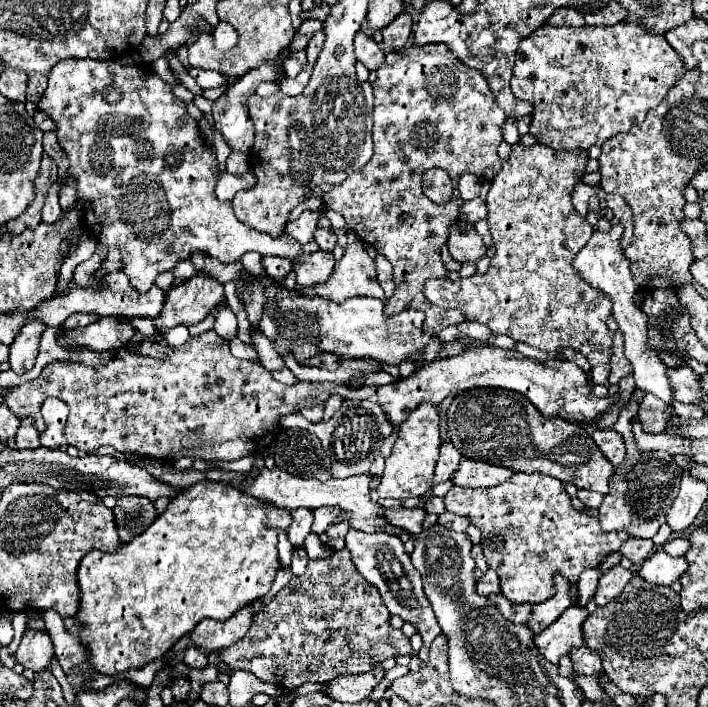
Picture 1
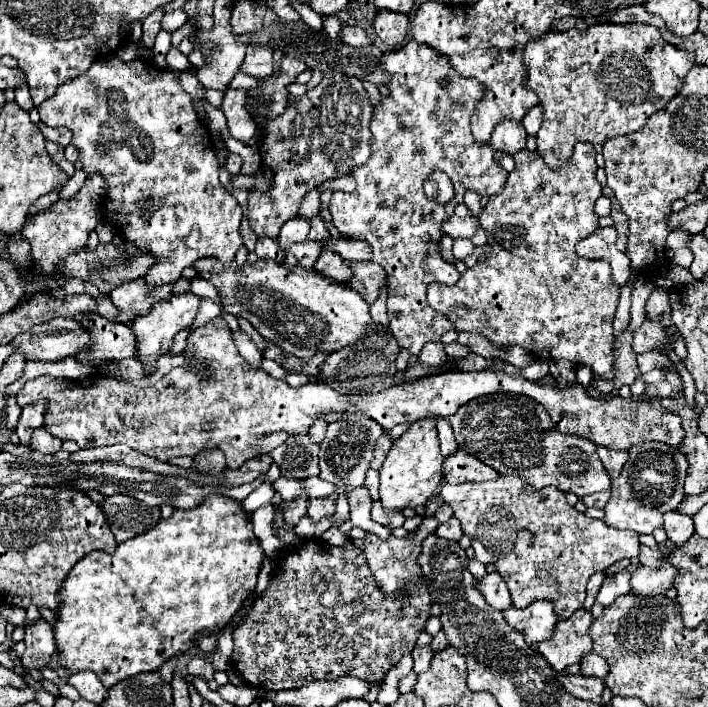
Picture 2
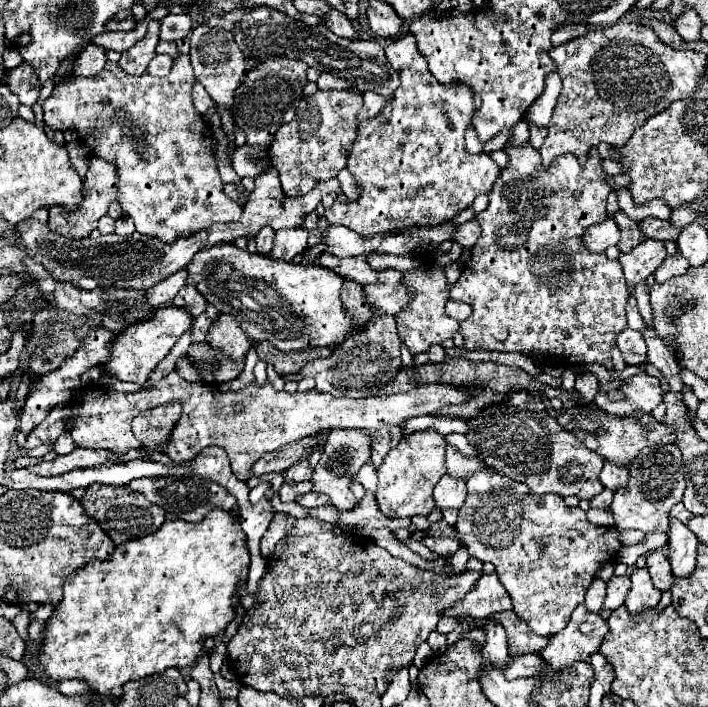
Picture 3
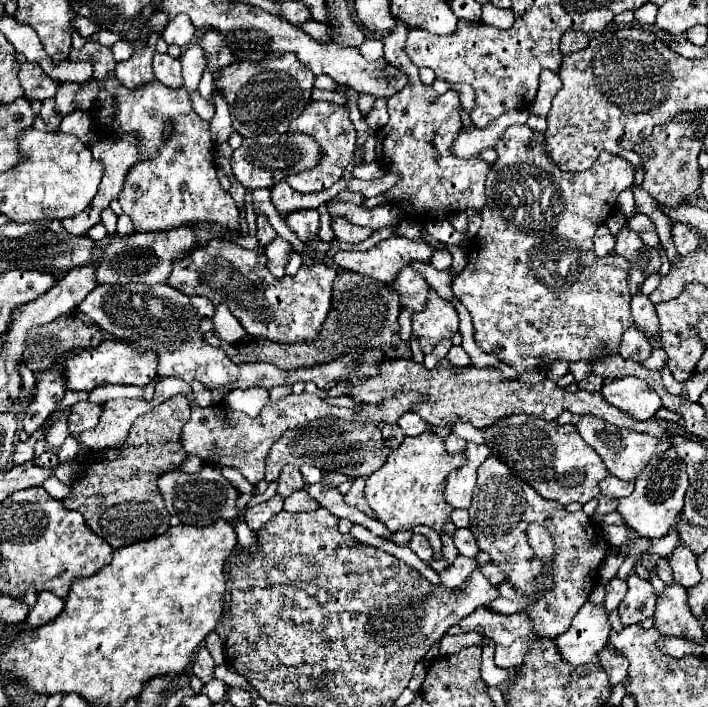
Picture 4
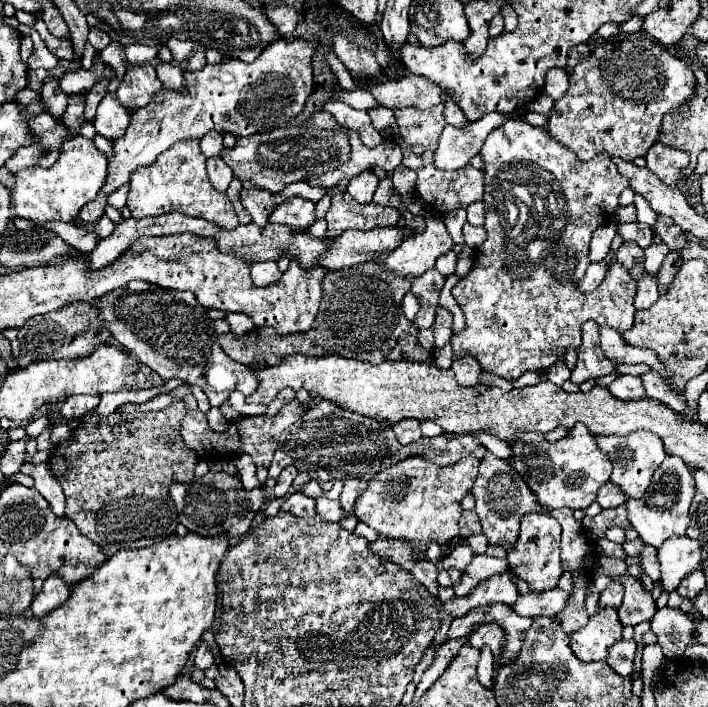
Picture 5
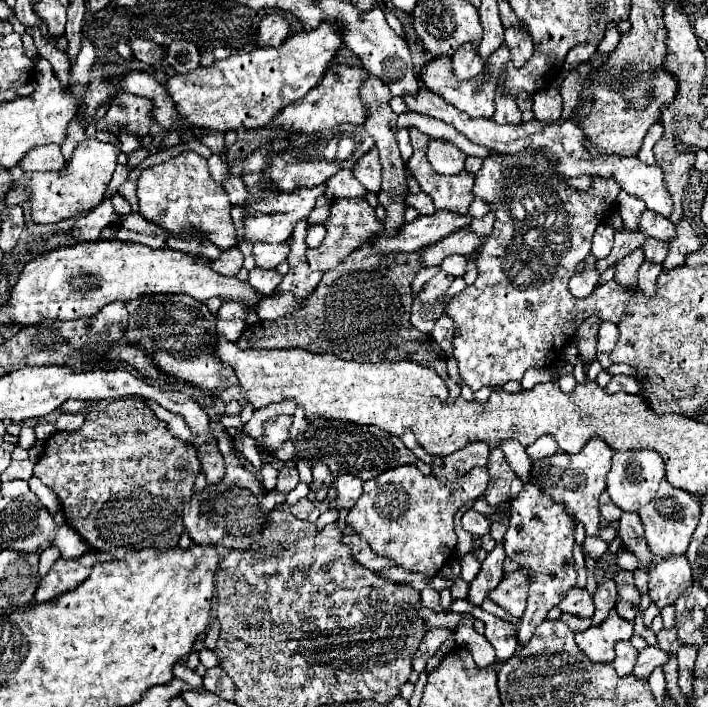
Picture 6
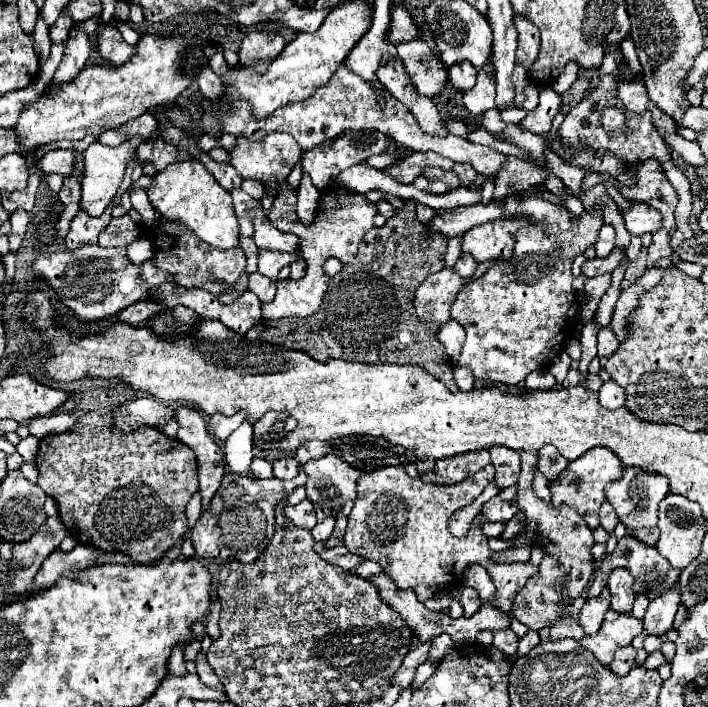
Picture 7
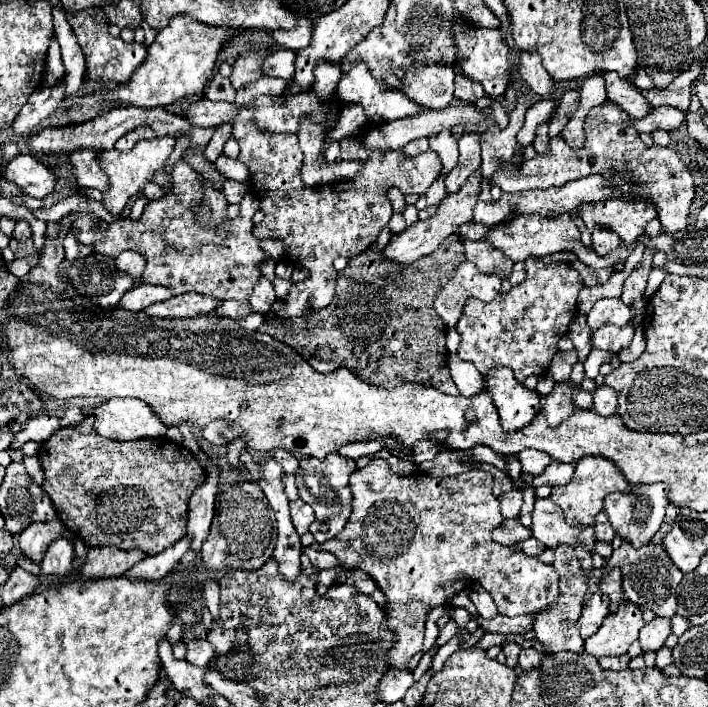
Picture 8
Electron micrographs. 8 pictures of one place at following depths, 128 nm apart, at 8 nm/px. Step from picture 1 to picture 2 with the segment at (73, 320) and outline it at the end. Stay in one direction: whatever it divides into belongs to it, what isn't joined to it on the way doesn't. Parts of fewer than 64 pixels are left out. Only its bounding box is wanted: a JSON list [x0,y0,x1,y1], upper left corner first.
[76,314,190,364]

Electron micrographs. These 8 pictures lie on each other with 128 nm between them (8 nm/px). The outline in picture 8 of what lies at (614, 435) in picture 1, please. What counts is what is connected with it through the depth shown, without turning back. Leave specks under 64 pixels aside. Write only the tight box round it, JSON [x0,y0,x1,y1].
[594,512,616,542]

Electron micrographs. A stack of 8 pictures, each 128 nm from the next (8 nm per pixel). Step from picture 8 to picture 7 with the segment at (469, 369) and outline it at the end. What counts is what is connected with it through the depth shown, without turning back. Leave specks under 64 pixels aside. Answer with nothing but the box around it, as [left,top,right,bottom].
[454,366,474,392]

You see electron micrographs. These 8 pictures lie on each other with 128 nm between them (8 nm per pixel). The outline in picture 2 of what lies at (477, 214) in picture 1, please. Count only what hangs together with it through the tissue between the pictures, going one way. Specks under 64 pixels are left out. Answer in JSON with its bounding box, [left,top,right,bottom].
[442,204,480,238]

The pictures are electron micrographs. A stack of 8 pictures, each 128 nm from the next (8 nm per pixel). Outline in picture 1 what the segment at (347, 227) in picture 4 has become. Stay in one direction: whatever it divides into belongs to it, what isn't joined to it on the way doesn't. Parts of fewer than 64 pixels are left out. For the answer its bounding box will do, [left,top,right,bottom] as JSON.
[324,44,506,334]

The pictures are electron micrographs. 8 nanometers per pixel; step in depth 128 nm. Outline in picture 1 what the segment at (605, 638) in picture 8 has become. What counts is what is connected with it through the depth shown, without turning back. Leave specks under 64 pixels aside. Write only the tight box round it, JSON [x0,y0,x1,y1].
[534,610,588,664]

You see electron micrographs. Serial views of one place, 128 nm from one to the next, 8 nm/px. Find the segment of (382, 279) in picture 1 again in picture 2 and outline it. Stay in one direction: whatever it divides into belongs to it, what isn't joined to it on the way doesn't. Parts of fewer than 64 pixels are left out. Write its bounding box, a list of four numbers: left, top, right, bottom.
[370,286,388,330]

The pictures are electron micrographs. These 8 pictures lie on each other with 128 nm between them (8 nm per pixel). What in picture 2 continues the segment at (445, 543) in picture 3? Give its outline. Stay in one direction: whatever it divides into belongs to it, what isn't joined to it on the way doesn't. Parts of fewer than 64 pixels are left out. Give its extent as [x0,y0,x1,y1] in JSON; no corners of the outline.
[436,516,462,540]

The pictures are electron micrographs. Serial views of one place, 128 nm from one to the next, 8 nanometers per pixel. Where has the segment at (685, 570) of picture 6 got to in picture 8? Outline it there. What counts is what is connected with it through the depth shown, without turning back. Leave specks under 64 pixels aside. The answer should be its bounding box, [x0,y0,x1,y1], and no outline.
[640,614,672,650]

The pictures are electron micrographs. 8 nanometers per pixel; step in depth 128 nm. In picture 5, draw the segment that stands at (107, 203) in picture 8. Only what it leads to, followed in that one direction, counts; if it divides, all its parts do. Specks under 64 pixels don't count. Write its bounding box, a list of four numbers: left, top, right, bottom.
[10,136,108,222]

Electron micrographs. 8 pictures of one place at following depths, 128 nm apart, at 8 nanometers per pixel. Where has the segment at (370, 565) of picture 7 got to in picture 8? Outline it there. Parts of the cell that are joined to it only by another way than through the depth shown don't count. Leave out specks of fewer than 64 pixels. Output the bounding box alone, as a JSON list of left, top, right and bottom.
[317,566,348,595]

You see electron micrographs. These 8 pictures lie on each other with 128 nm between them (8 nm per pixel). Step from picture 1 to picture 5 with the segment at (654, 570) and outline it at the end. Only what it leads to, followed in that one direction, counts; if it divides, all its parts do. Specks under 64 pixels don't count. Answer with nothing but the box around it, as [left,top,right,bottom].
[618,576,658,626]

